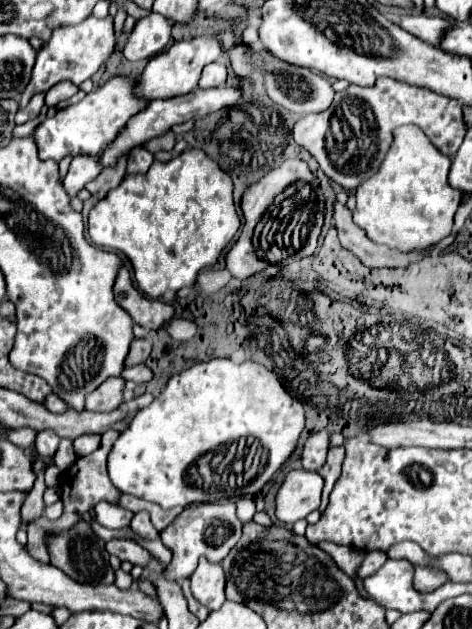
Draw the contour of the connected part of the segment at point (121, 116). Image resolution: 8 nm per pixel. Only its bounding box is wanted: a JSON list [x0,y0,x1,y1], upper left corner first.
[33,77,147,163]

